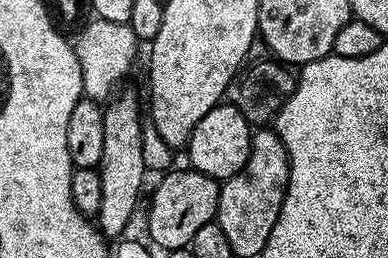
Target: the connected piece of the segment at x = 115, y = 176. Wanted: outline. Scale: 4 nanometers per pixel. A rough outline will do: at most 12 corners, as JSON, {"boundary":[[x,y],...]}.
{"boundary":[[115,93],[103,109],[100,208],[107,239],[126,230],[146,178],[144,110]]}

